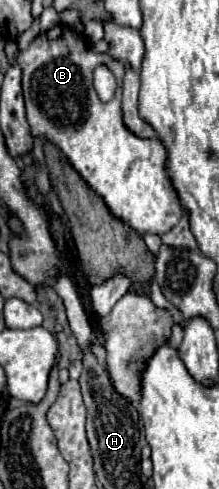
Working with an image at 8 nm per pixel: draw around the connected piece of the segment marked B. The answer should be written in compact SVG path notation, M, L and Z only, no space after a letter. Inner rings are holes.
M63 24L41 32L27 50L19 52L17 62L23 70L23 96L31 132L35 136L53 140L65 152L73 168L77 168L85 182L105 200L113 216L127 222L139 234L169 232L179 222L183 208L179 206L179 196L167 174L167 148L159 138L139 138L125 126L121 110L121 80L125 74L123 62L111 58L109 54L93 52L91 44L83 36L77 36L75 30ZM97 64L105 64L115 74L115 80L119 84L115 96L109 102L101 102L93 88L93 68Z

